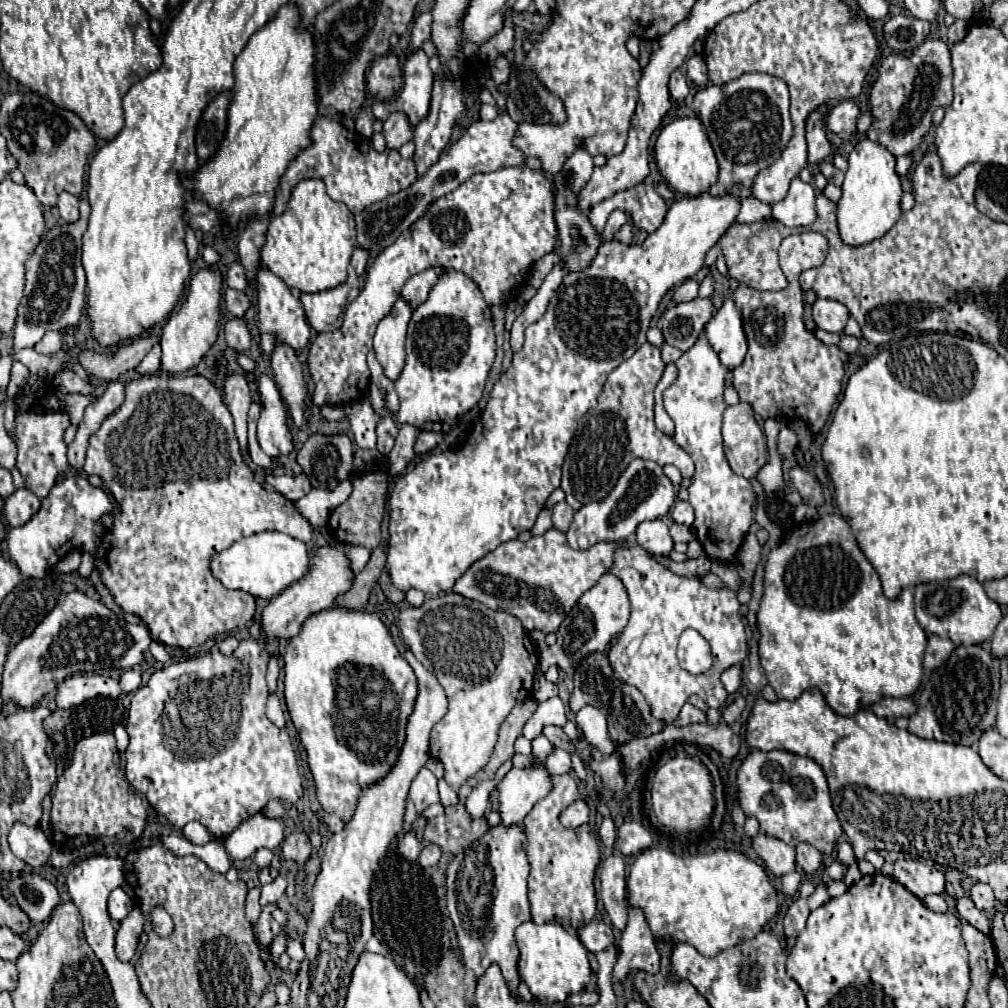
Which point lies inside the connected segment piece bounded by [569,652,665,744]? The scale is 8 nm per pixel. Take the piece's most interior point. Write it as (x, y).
(628, 715)

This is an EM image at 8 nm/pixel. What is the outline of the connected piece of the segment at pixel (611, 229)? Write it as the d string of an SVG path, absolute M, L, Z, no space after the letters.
M613 210L613 212L609 214L609 218L607 218L605 228L603 228L603 238L605 238L605 240L611 240L613 234L615 234L625 222L627 222L625 212L623 212L623 210Z

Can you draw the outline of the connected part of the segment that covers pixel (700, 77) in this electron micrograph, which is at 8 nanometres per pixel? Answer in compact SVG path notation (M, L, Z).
M693 54L687 60L687 76L697 84L697 86L705 86L707 84L707 66L701 54Z

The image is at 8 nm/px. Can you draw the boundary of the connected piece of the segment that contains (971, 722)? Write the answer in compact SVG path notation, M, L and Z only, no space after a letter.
M979 644L957 646L945 664L923 676L917 692L917 712L909 718L909 732L919 738L933 738L973 746L979 736L995 726L995 700L999 696L999 660Z

